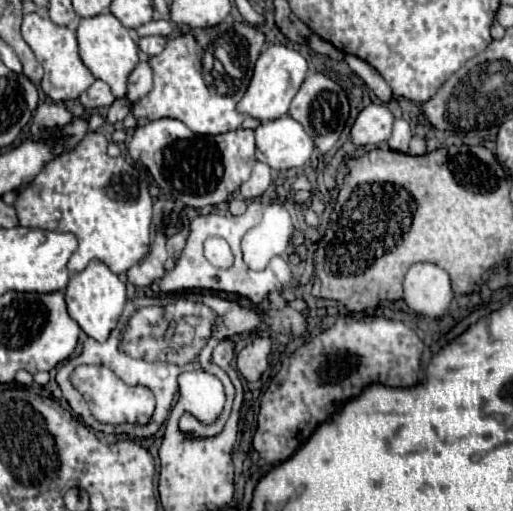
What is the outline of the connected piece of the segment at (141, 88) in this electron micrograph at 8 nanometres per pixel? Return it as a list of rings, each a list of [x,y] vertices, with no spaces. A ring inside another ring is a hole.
[[[139,63],[133,73],[129,75],[129,85],[127,85],[127,99],[131,103],[135,103],[137,99],[145,97],[153,87],[153,71],[149,67],[149,63]]]

